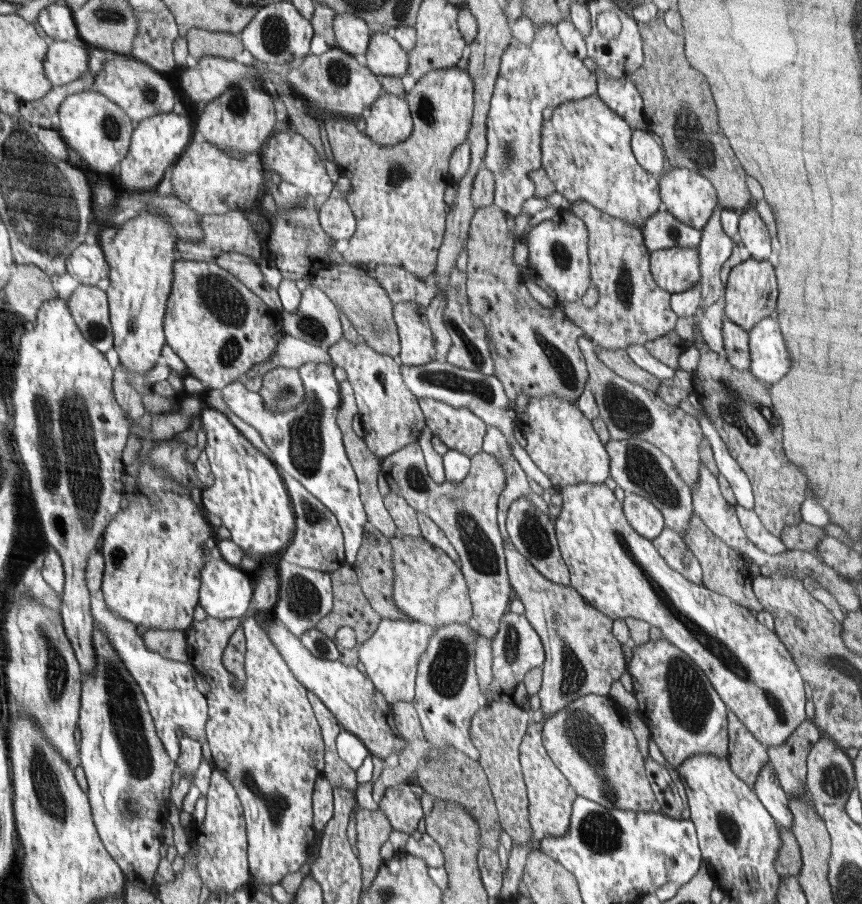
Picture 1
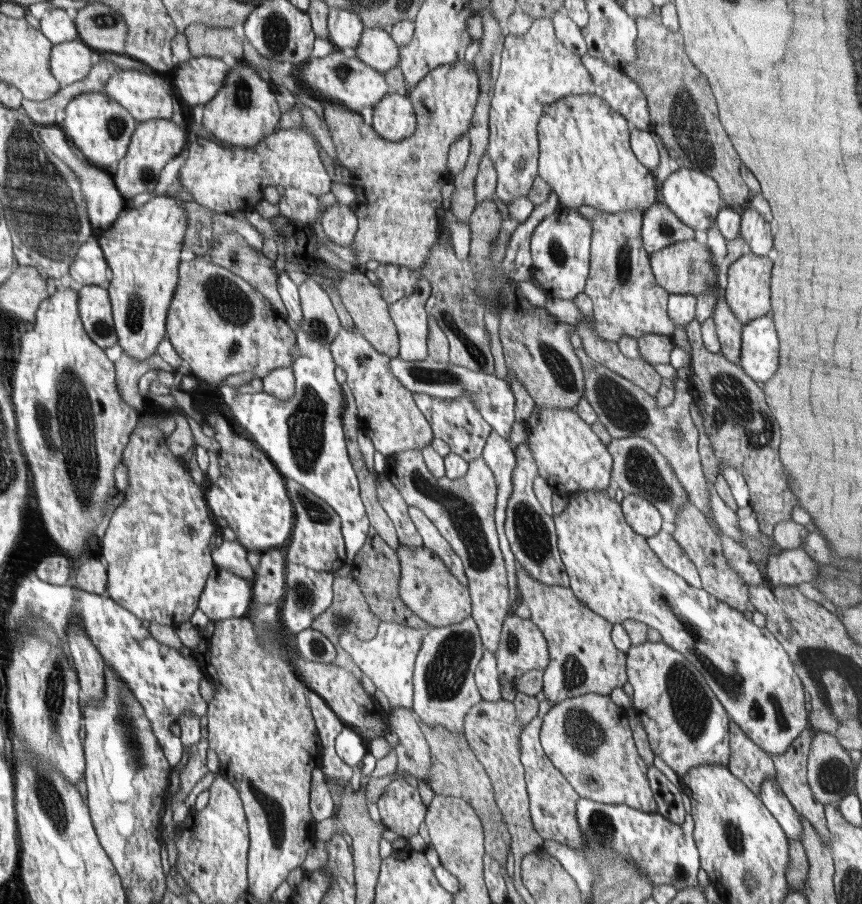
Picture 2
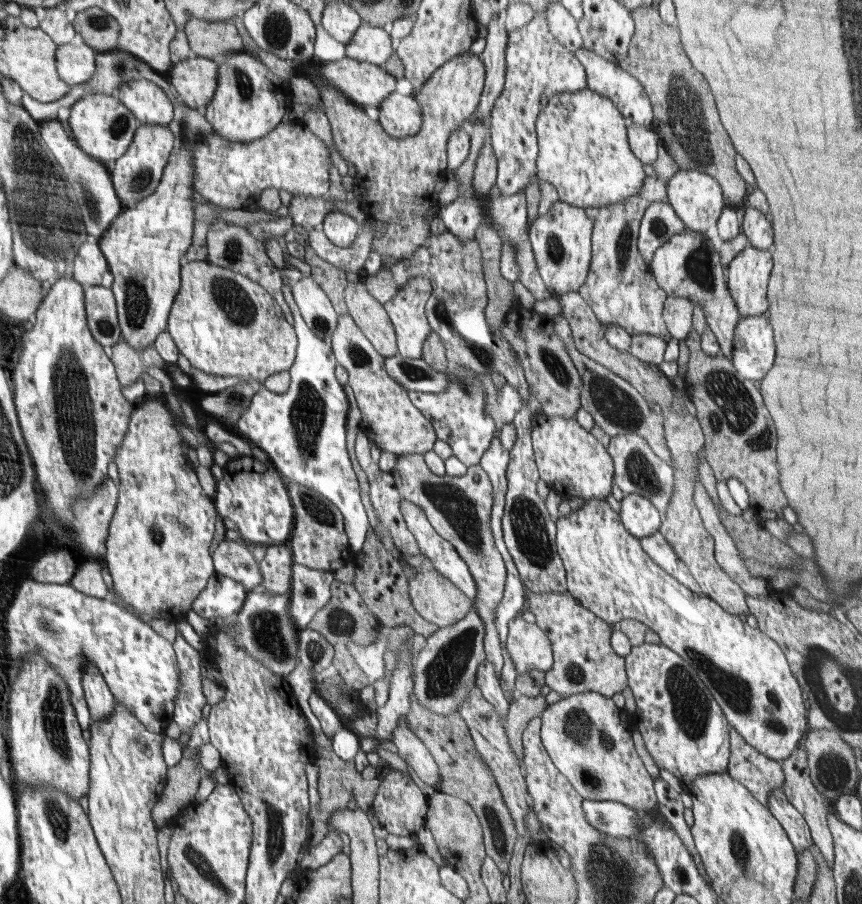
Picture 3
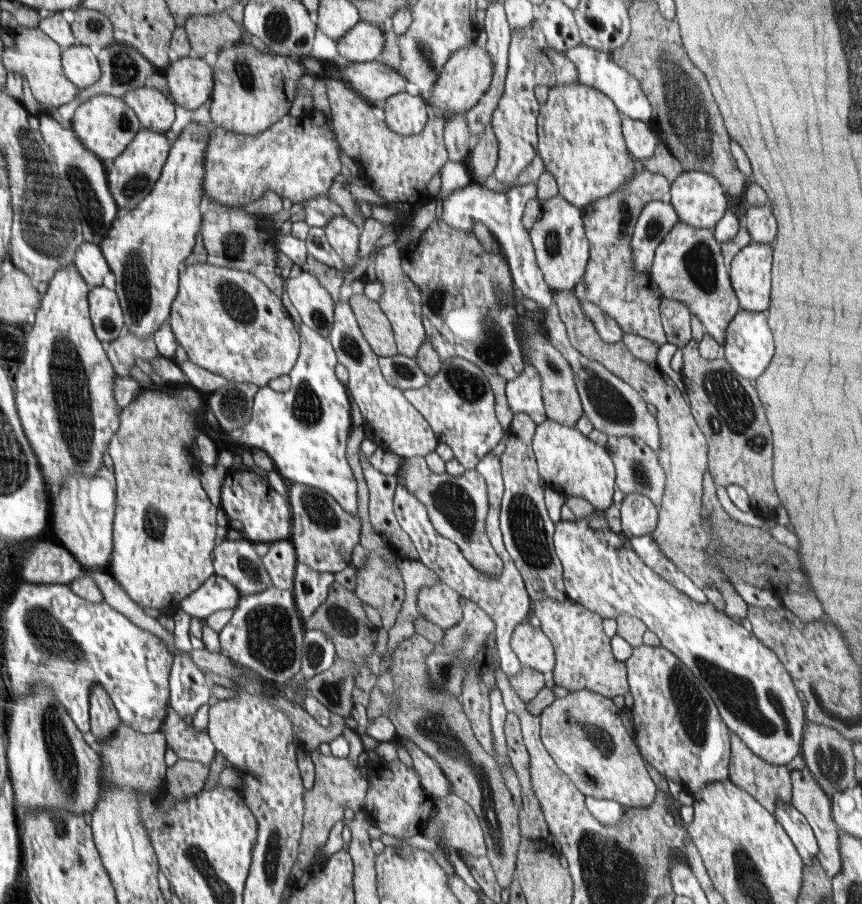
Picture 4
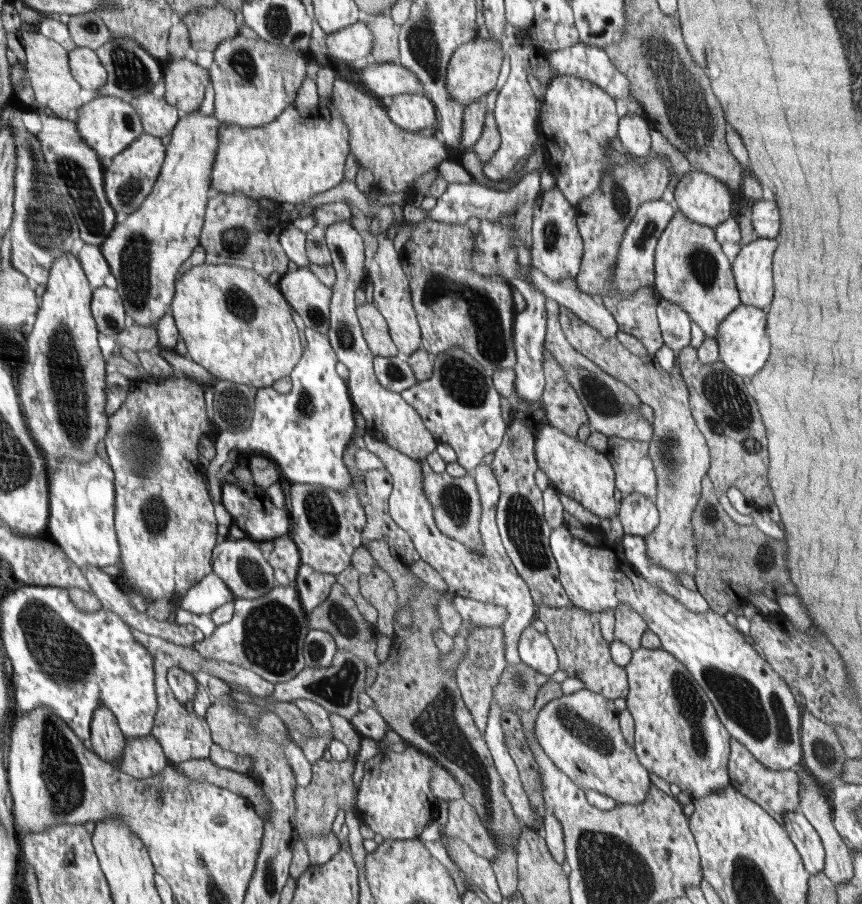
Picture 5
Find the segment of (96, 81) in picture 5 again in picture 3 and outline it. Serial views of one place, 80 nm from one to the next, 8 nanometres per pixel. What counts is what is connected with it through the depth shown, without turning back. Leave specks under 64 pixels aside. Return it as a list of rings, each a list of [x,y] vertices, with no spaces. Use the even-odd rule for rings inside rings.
[[[79,39],[58,46],[56,55],[60,79],[71,87],[82,86],[84,82],[91,80],[98,70],[96,55],[92,49]]]

